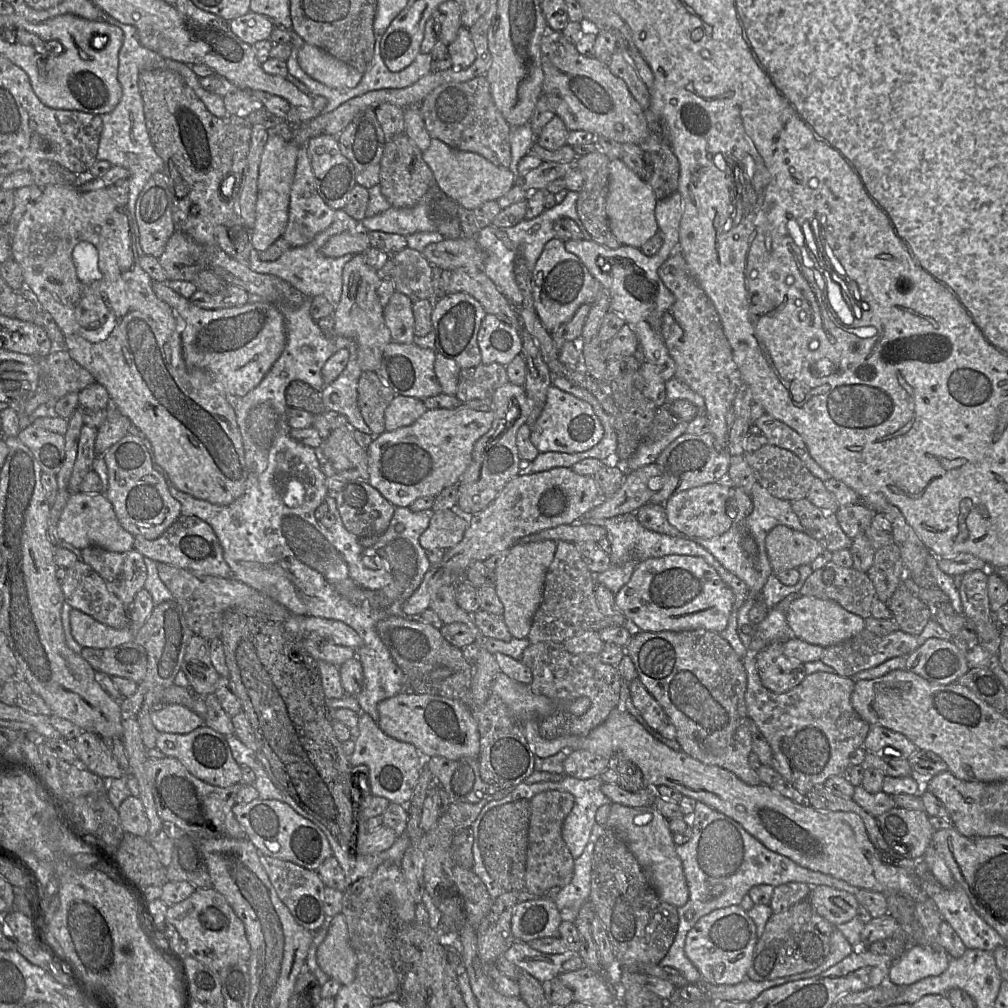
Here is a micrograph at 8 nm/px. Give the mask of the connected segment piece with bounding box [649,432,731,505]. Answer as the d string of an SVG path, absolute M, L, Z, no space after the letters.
M710 432L703 434L684 433L671 442L653 463L660 469L660 488L649 503L664 505L673 495L694 487L723 481L727 477L731 455L727 449L718 450Z

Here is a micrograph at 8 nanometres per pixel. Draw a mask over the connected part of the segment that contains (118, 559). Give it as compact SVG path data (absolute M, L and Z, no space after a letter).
M89 546L81 550L81 560L100 575L109 591L117 596L126 608L130 607L136 593L144 586L147 575L144 557L134 548L126 552L112 552L98 546Z

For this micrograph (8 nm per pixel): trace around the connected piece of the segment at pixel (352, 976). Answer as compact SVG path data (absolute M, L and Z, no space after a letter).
M343 914L329 919L327 934L317 948L316 960L321 970L331 979L347 985L356 979L357 956L350 945Z

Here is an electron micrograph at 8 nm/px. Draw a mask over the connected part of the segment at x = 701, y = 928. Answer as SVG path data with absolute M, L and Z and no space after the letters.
M740 905L713 910L701 917L689 930L685 954L699 971L703 981L712 985L732 985L747 978L747 971L757 943L756 926Z

